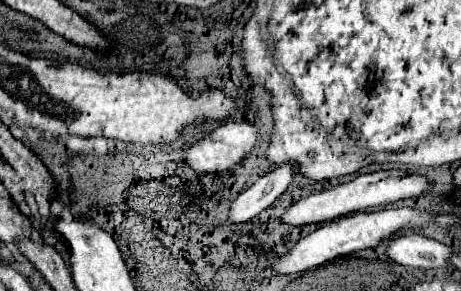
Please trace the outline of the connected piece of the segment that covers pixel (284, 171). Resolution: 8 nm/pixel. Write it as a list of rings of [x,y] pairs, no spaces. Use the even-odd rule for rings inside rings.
[[[281,165],[273,173],[259,177],[255,185],[239,193],[237,199],[231,203],[227,223],[239,225],[259,215],[287,189],[287,185],[291,183],[291,175],[293,175],[293,165]]]

